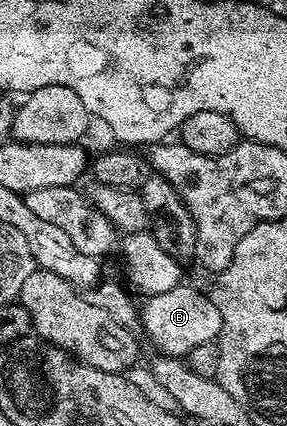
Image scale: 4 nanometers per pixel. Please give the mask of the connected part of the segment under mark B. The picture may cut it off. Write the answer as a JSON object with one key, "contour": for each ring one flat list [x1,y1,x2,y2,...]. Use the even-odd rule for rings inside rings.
{"contour":[[182,284,171,288,171,292,163,292,159,296,145,298,145,307,141,310,141,326,145,334,158,346,160,353,166,358,184,359,185,354,205,346,216,339,221,332,219,308,215,308,212,297,193,286]]}

